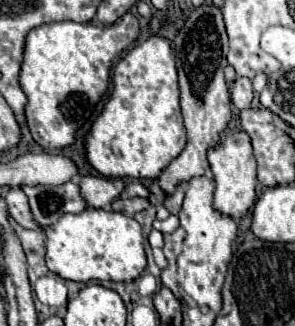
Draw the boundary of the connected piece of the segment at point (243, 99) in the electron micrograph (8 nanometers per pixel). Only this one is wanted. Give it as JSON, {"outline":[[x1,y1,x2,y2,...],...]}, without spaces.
{"outline":[[237,77,233,87,231,87,231,99,233,105,241,111,241,109,249,109,251,107,251,99,253,99,253,87,251,87,251,79,247,77]]}

